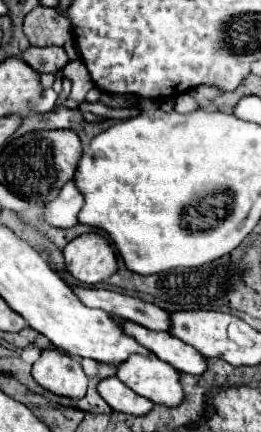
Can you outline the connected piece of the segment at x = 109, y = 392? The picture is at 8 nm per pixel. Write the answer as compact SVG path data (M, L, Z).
M106 378L98 384L100 396L110 404L112 410L132 414L132 416L144 416L154 408L154 404L136 392L132 392L126 384L122 384L118 378Z

